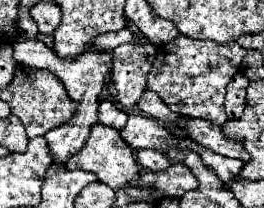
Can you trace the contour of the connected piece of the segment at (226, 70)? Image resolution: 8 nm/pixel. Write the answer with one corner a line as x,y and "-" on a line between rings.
179,35
173,41
157,49
157,59
149,71
147,87
161,95
161,99
179,115
201,117
213,125
223,125
227,115
223,111
225,87
229,79
237,73
247,49
235,41
221,45
213,41
197,41
187,35

